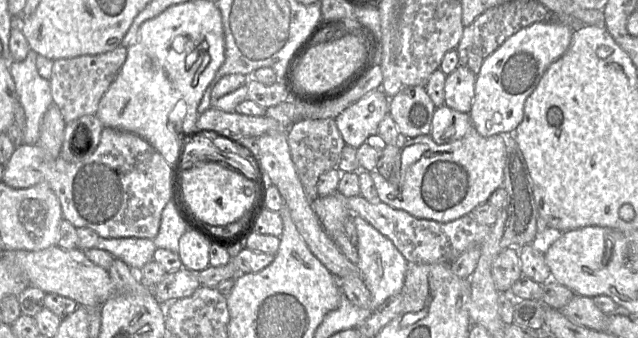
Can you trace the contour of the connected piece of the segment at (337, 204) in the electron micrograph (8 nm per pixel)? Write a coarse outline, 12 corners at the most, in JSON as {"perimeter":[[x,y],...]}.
{"perimeter":[[337,192],[311,207],[327,234],[345,231],[350,212]]}

